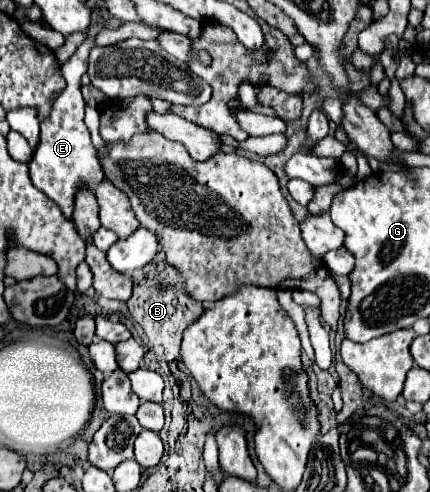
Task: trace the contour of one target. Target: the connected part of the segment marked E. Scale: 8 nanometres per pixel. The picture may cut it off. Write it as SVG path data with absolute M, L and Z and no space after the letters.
M97 19L97 23L87 31L85 41L77 47L75 55L61 67L61 73L63 73L63 77L67 81L67 87L55 99L49 117L41 121L39 145L37 145L35 153L33 153L33 159L29 161L29 177L31 177L33 187L37 187L49 199L53 199L61 207L61 211L63 211L63 215L67 219L71 219L71 215L73 215L75 193L81 187L93 189L95 185L99 185L105 179L101 159L97 155L97 149L91 143L91 133L87 129L87 125L83 123L85 101L83 101L81 85L79 85L81 75L87 71L89 51L95 47L95 37L97 37L97 33L101 29L103 29L103 23L101 23L101 19Z

